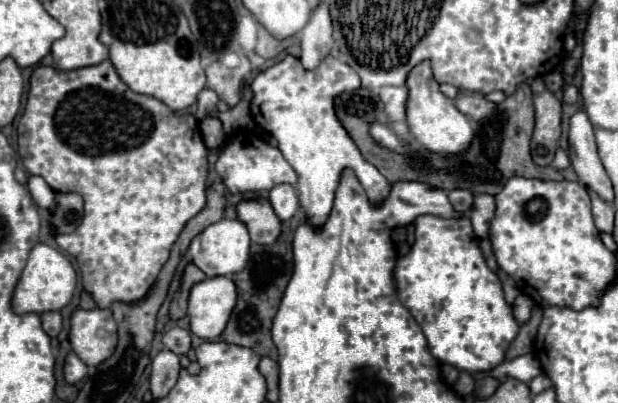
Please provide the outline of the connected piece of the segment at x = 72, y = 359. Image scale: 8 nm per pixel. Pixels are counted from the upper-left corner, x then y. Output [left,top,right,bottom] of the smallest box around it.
[64,353,88,385]

